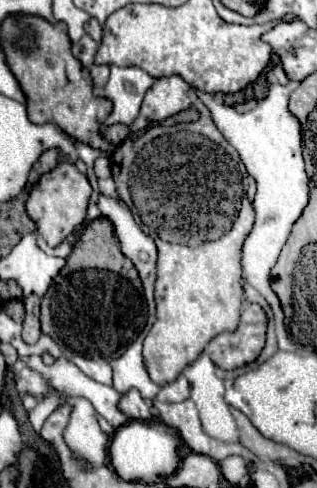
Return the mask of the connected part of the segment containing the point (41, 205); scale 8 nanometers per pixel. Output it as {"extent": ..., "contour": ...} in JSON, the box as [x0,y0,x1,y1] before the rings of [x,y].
{"extent":[27,162,93,248],"contour":[[[71,162],[57,164],[51,172],[43,174],[39,184],[31,190],[29,200],[27,200],[27,214],[37,224],[39,234],[47,240],[51,248],[67,240],[67,236],[85,220],[91,192],[93,190],[91,190],[87,176],[81,174]]]}

